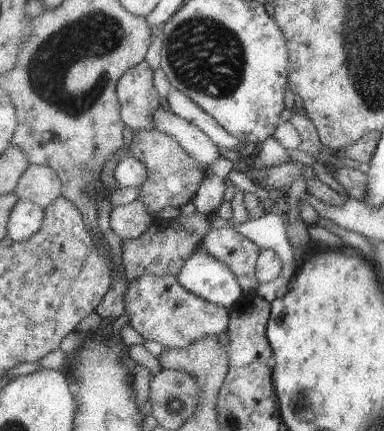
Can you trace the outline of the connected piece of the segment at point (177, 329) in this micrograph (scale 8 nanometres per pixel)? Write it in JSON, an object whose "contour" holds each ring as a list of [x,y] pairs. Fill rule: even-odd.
{"contour":[[[144,275],[137,281],[129,282],[129,289],[125,295],[126,312],[128,313],[129,324],[143,337],[144,340],[156,341],[165,348],[185,348],[191,343],[209,337],[209,335],[221,335],[230,327],[230,310],[215,305],[207,299],[195,295],[179,281],[178,276],[155,276]]]}

